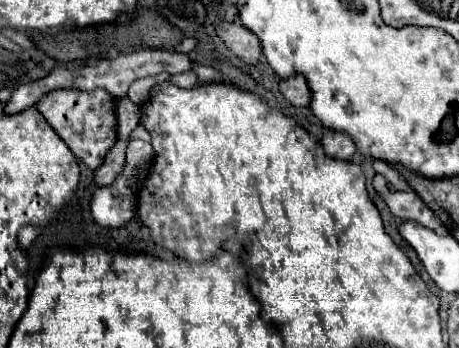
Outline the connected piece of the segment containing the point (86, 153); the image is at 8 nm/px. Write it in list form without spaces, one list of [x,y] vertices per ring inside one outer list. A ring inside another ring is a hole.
[[[59,89],[59,91],[47,93],[37,103],[37,109],[45,117],[45,121],[67,143],[73,155],[81,159],[89,169],[101,167],[107,151],[117,143],[113,107],[115,107],[115,99],[109,97],[109,93],[105,93],[103,89],[97,89],[97,91]]]

